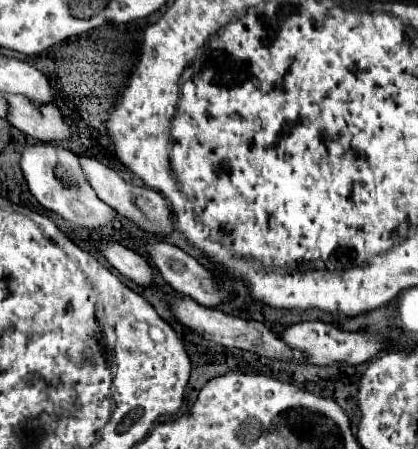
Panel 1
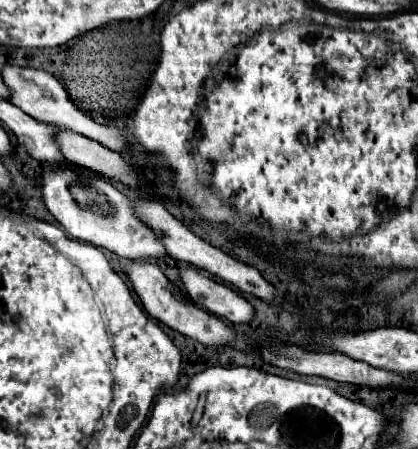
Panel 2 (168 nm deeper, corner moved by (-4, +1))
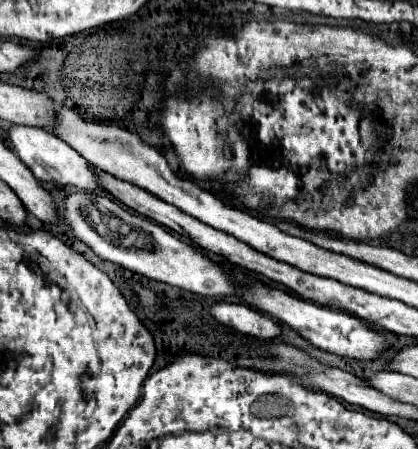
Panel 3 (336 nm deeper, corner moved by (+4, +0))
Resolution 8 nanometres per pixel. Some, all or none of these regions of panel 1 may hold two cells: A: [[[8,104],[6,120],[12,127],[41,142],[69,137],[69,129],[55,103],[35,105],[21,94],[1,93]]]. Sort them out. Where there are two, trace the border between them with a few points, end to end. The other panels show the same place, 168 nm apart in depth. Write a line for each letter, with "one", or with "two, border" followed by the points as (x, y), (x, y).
A: one

